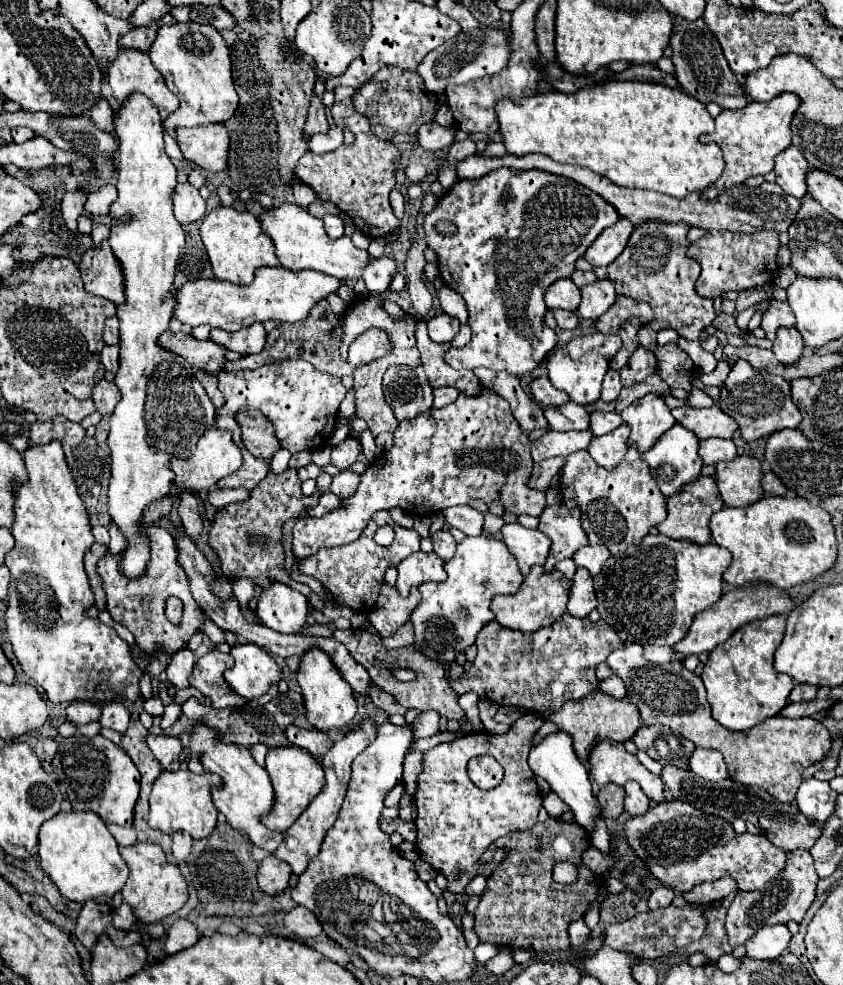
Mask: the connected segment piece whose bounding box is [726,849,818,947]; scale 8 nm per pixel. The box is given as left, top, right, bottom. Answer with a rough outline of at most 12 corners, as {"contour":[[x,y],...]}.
{"contour":[[790,851],[764,889],[736,893],[728,943],[764,925],[800,923],[814,901],[812,855]]}

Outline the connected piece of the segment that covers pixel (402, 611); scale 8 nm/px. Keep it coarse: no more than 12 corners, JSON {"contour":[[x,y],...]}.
{"contour":[[382,583],[376,611],[368,619],[390,637],[410,619],[421,594],[413,587],[404,599]]}

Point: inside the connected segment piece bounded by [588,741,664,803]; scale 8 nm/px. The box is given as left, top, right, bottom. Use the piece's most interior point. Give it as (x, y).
(609, 762)

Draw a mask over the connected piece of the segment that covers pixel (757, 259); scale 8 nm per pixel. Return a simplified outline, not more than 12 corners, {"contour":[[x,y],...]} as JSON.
{"contour":[[710,231],[690,243],[700,297],[774,283],[774,231]]}

